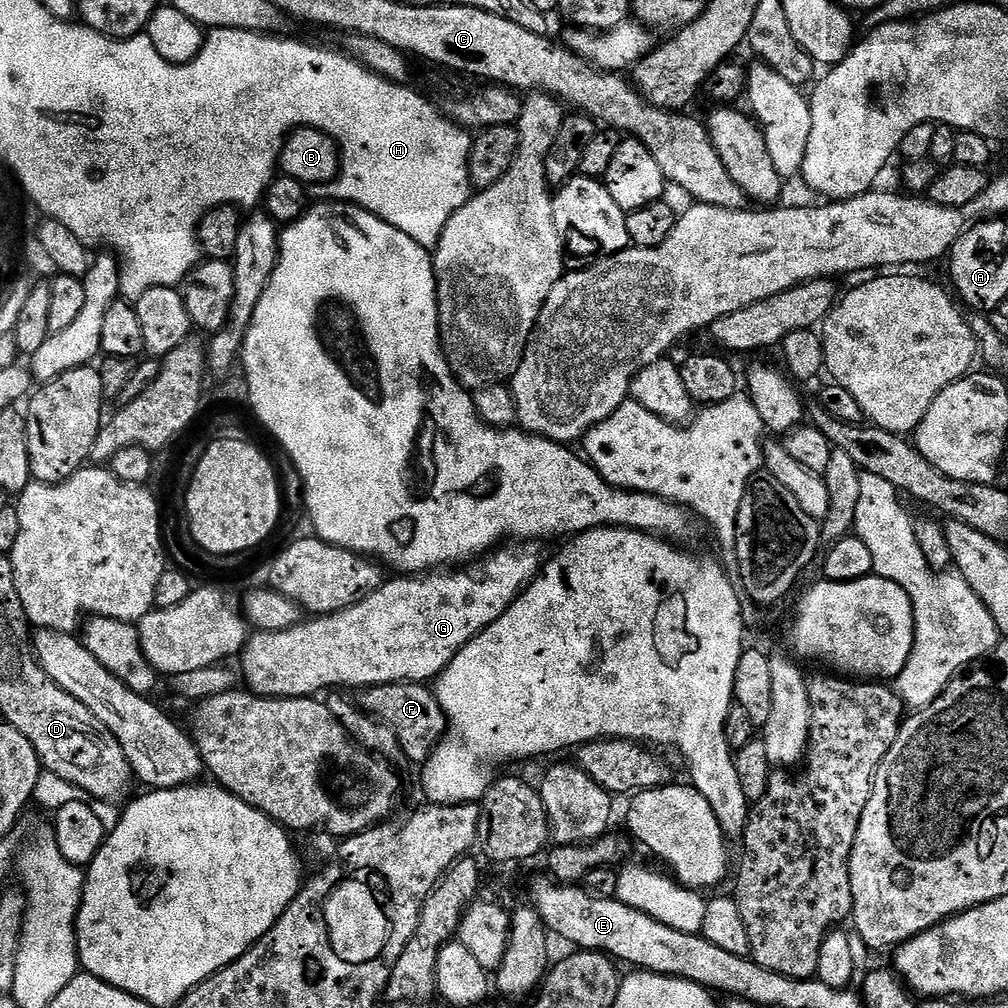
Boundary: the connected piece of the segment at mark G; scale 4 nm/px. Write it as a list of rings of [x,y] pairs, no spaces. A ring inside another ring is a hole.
[[[516,542],[513,548],[504,548],[508,546],[500,546],[497,547],[495,550],[487,553],[483,558],[477,559],[475,562],[469,563],[467,566],[461,567],[459,570],[440,570],[437,571],[435,574],[408,574],[405,575],[403,578],[396,578],[400,580],[392,580],[392,578],[385,579],[384,584],[378,589],[374,590],[374,594],[370,594],[363,600],[360,604],[355,604],[354,606],[350,606],[349,608],[344,608],[340,612],[331,612],[329,616],[322,616],[319,618],[308,618],[305,619],[303,622],[294,625],[293,628],[290,630],[282,630],[281,632],[256,632],[255,634],[249,635],[248,642],[244,646],[244,651],[239,653],[238,661],[240,660],[240,668],[239,671],[242,673],[242,680],[244,680],[249,689],[255,695],[258,696],[267,696],[269,698],[283,698],[289,700],[290,698],[298,698],[299,696],[305,698],[312,698],[315,697],[317,694],[316,692],[320,692],[323,688],[328,688],[327,690],[352,690],[348,688],[356,688],[355,690],[363,690],[365,688],[373,688],[376,684],[402,684],[405,682],[432,682],[435,681],[436,677],[440,675],[441,672],[444,671],[444,667],[447,666],[450,661],[454,658],[454,654],[458,654],[458,650],[462,650],[466,645],[472,641],[472,639],[479,634],[482,630],[486,630],[486,626],[490,626],[494,622],[498,622],[498,618],[502,618],[502,614],[506,614],[506,610],[509,608],[511,604],[520,596],[521,592],[524,591],[525,588],[528,587],[529,584],[532,583],[533,580],[536,579],[538,573],[541,571],[542,568],[542,559],[540,560],[540,552],[535,547],[537,546],[535,543],[532,542]]]

